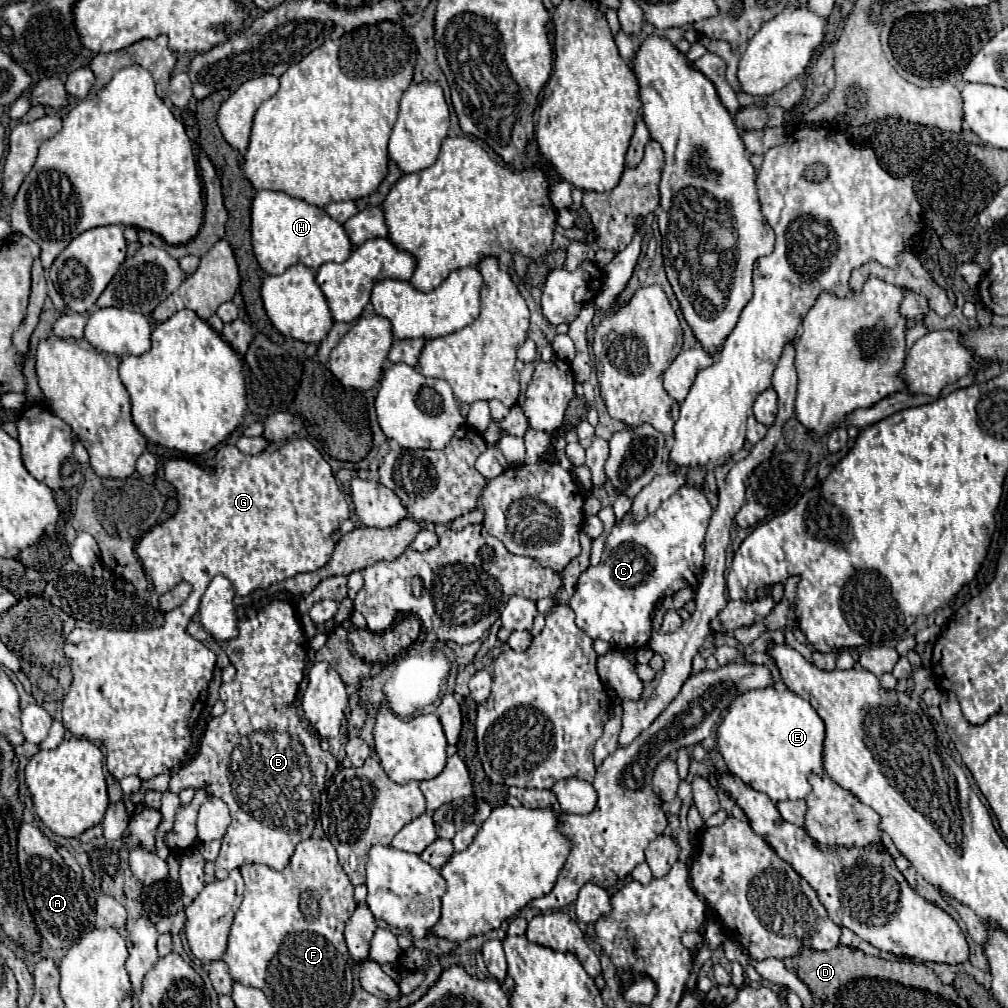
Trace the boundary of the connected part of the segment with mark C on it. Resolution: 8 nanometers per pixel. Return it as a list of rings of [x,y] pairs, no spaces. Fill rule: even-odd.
[[[690,486],[660,504],[644,522],[634,524],[630,514],[614,524],[606,538],[598,566],[580,574],[568,606],[576,614],[576,626],[590,638],[608,642],[614,650],[638,650],[648,644],[652,634],[652,612],[656,604],[680,588],[696,588],[702,578],[704,534],[712,508],[706,496]]]

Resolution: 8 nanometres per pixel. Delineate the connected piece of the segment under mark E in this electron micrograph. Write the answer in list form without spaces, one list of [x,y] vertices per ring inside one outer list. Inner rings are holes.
[[[758,688],[736,696],[716,732],[718,752],[722,754],[728,770],[750,788],[768,794],[772,802],[806,798],[806,794],[810,792],[810,784],[806,776],[810,772],[824,774],[822,740],[824,740],[824,722],[810,706],[810,702],[806,702],[802,696],[790,690],[780,692],[776,688]]]

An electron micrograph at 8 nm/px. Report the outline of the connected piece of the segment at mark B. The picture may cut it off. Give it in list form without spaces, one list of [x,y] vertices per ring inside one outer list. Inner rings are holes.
[[[270,602],[254,618],[238,622],[238,636],[228,640],[226,646],[226,654],[236,668],[236,676],[230,684],[222,684],[220,688],[220,700],[226,704],[226,712],[208,722],[198,756],[170,778],[168,792],[180,794],[186,788],[206,790],[208,796],[222,798],[230,808],[232,822],[222,838],[222,848],[214,862],[216,878],[226,878],[230,870],[250,862],[282,870],[296,844],[310,838],[318,818],[320,794],[338,770],[334,756],[322,750],[318,738],[302,726],[294,706],[294,698],[304,676],[304,648],[306,636],[302,634],[296,612],[288,602]]]

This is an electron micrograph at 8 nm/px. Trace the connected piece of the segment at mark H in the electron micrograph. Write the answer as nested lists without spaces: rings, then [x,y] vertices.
[[[260,190],[252,200],[250,216],[252,250],[266,274],[282,274],[294,264],[318,270],[326,262],[344,262],[352,252],[352,244],[342,224],[334,222],[322,208],[306,204],[304,200],[292,198],[284,192]]]

